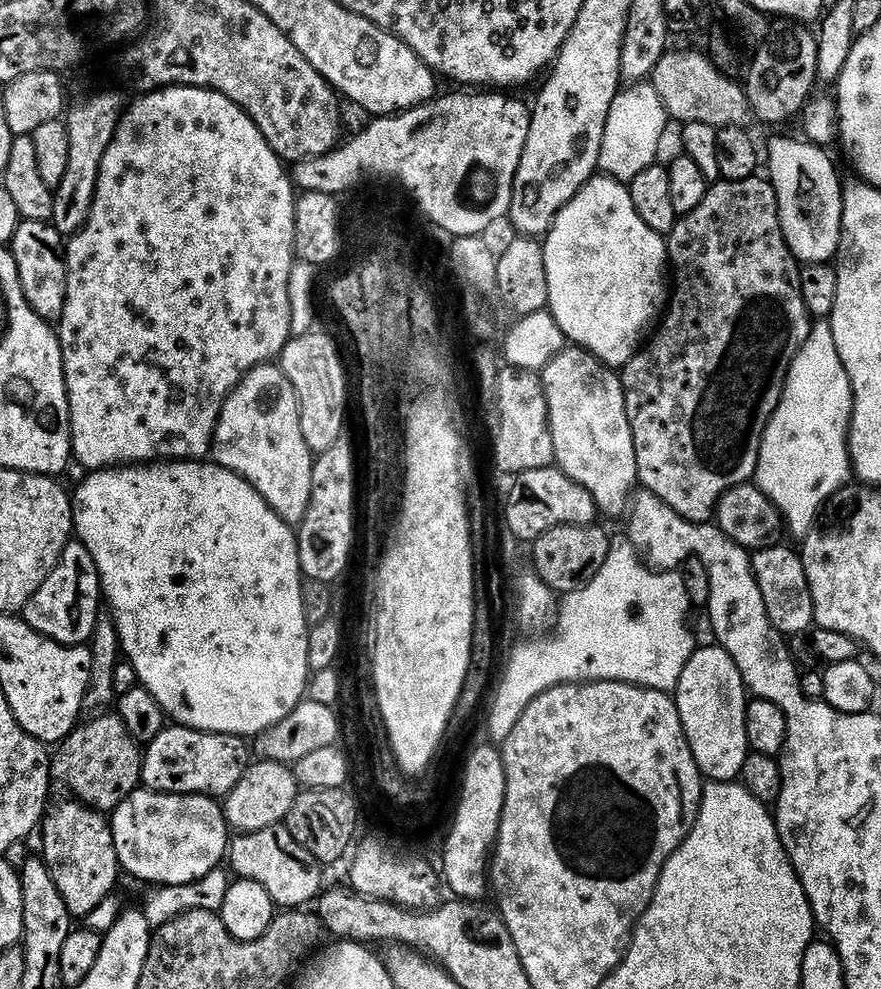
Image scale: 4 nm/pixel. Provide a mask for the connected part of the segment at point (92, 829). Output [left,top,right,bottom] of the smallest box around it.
[42,802,122,918]

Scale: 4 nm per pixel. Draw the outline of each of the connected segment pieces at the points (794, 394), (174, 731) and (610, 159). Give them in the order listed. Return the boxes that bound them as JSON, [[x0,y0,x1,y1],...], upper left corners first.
[[754,322,852,538],[140,726,250,798],[599,82,670,183]]

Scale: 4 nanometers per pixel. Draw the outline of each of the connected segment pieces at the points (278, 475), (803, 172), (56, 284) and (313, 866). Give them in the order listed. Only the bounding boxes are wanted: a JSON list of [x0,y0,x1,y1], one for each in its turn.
[[214,363,314,525],[766,136,844,265],[10,219,68,322],[230,826,325,910]]

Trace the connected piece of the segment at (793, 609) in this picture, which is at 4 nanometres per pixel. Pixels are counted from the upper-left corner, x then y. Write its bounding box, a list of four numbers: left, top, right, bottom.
[751,547,814,638]

